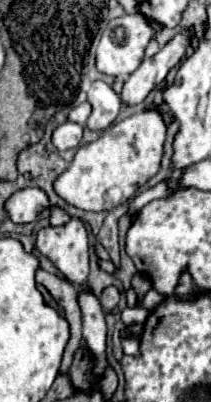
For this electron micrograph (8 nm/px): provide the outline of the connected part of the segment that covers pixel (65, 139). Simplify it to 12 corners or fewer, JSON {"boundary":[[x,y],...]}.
{"boundary":[[65,122],[53,130],[59,152],[81,144],[83,126]]}

